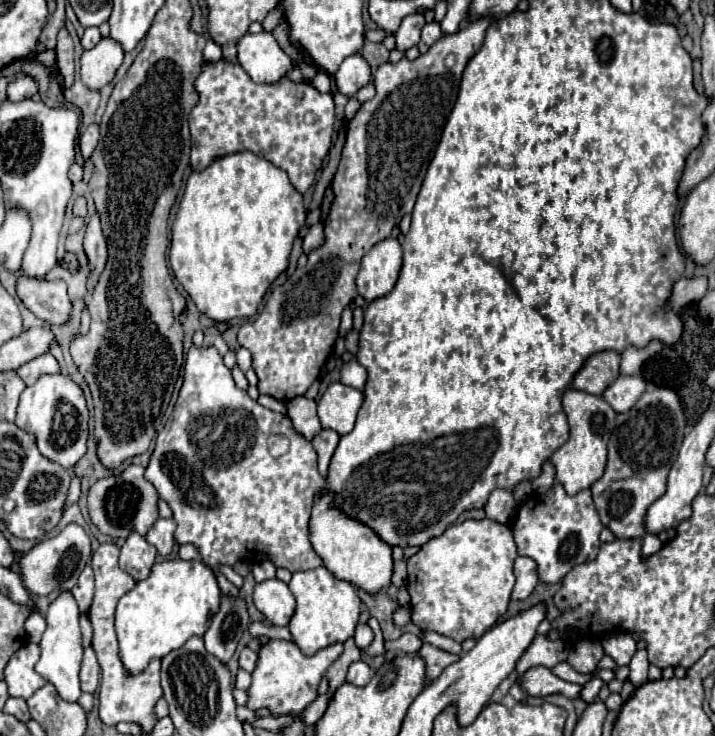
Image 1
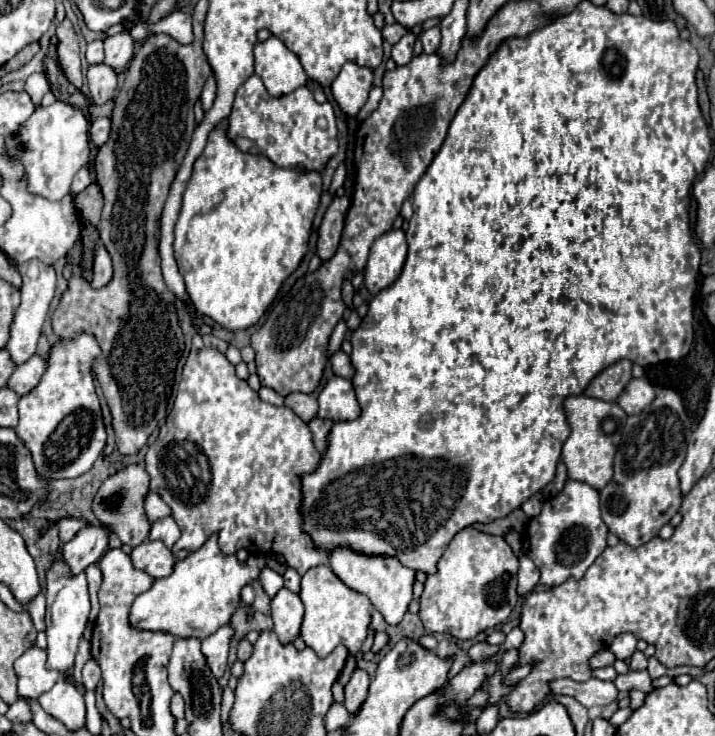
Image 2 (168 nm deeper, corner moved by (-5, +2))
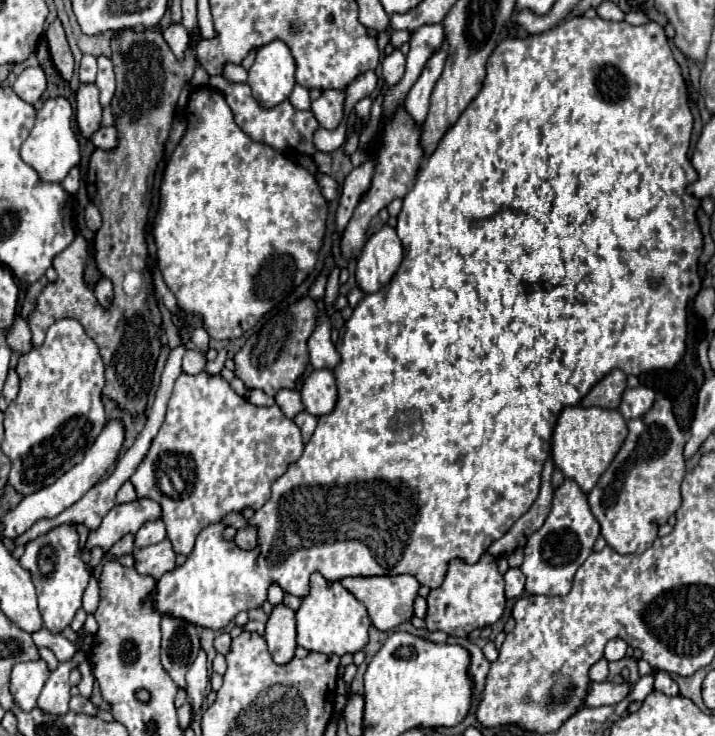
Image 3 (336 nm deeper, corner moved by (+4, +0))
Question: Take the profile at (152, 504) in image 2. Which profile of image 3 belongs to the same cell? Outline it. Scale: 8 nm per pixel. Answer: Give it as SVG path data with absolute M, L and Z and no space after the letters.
M126 481L126 483L122 485L122 489L118 491L116 501L118 501L118 503L130 503L130 501L136 501L136 499L138 499L138 495L136 495L134 485L132 485L130 481Z

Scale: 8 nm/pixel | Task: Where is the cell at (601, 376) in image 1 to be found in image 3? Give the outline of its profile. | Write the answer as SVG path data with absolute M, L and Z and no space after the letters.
M614 369L588 391L588 395L580 401L580 405L582 407L596 405L596 407L604 407L604 409L618 409L624 389L626 389L626 375L620 369Z

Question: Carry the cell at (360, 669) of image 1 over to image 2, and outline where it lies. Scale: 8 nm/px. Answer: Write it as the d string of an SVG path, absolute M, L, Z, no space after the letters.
M355 669L351 675L351 681L345 685L345 707L355 717L359 713L359 707L367 699L369 691L369 675L361 669Z

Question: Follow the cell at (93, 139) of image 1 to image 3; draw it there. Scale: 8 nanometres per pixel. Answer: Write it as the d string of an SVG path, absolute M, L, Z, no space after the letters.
M100 127L98 133L94 133L94 137L90 137L90 141L98 147L98 149L112 149L116 147L118 143L118 137L116 137L116 129L114 127Z

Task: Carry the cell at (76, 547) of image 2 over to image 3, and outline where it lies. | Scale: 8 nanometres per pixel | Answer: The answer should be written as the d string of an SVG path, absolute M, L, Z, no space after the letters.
M136 499L132 503L114 505L114 509L110 509L110 513L102 519L102 525L88 533L84 549L92 551L100 547L102 551L110 551L110 547L126 533L136 533L146 521L160 517L160 505L152 499Z

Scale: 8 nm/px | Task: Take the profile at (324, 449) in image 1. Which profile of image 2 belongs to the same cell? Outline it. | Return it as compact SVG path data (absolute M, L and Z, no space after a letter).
M315 417L315 419L311 419L307 425L309 425L311 433L313 433L315 449L319 449L319 451L323 453L325 447L327 447L327 431L331 431L333 421L329 421L329 419L321 419L321 417Z

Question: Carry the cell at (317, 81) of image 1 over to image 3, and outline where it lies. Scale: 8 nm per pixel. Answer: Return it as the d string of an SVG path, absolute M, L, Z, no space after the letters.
M300 85L294 87L294 91L290 93L290 101L296 109L310 109L310 95L306 89L302 89Z

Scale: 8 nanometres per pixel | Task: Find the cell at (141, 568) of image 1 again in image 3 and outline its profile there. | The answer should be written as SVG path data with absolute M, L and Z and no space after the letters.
M168 539L134 551L134 569L138 573L160 579L164 573L172 571L174 567L176 567L176 553L172 551Z

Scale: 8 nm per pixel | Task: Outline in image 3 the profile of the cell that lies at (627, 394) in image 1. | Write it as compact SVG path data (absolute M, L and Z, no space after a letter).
M634 387L626 389L620 401L618 411L624 415L624 419L636 419L642 417L654 403L654 391L648 387Z

